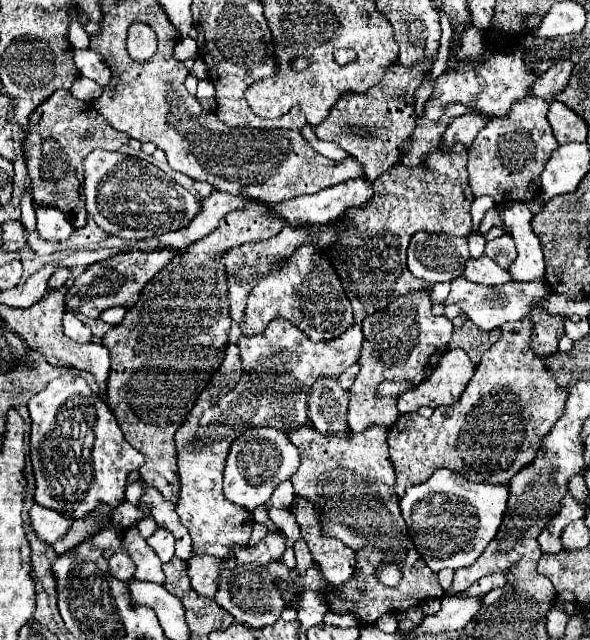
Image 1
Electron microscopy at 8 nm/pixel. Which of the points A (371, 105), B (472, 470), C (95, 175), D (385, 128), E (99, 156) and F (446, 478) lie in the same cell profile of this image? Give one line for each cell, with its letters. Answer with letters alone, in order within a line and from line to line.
A D
B
C E
F

